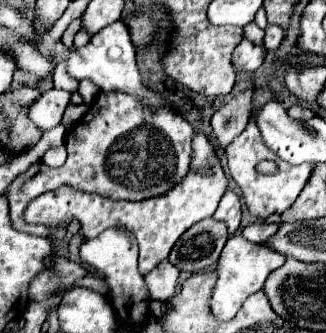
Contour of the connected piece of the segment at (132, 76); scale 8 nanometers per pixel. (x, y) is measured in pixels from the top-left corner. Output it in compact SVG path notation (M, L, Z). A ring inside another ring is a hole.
M122 20L102 28L98 34L92 36L92 40L82 46L82 48L68 48L62 44L62 40L58 40L52 48L52 54L50 54L52 60L56 60L58 64L64 64L66 66L66 72L76 78L76 80L92 80L100 90L104 92L128 92L128 94L136 94L142 102L148 102L148 106L156 106L158 102L164 102L168 104L168 100L160 94L156 94L154 90L146 88L142 78L140 78L140 72L136 68L136 50L130 42L130 34L128 34L128 28Z

